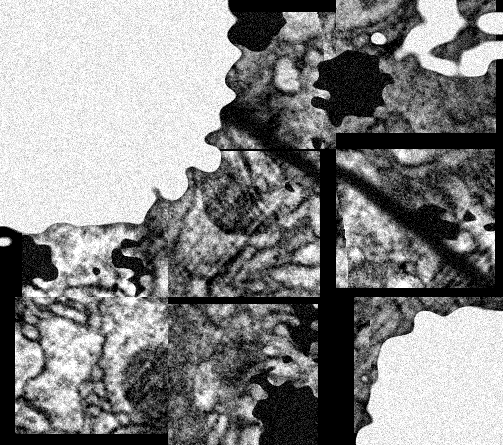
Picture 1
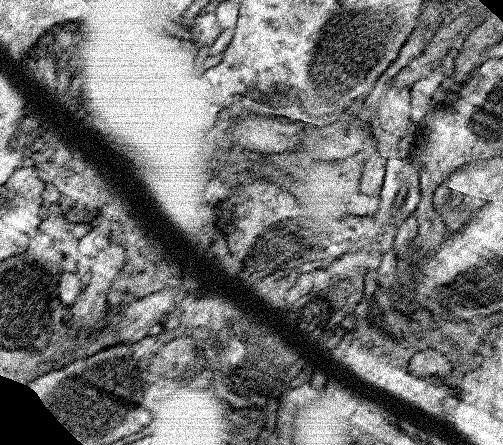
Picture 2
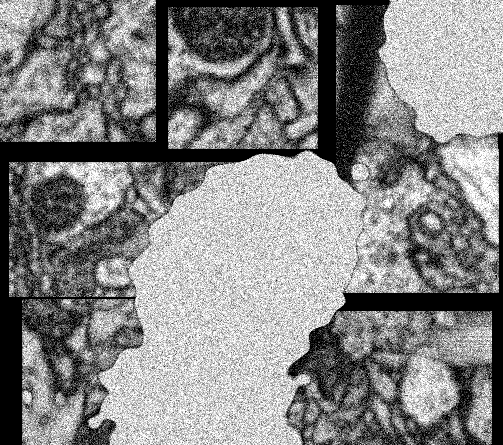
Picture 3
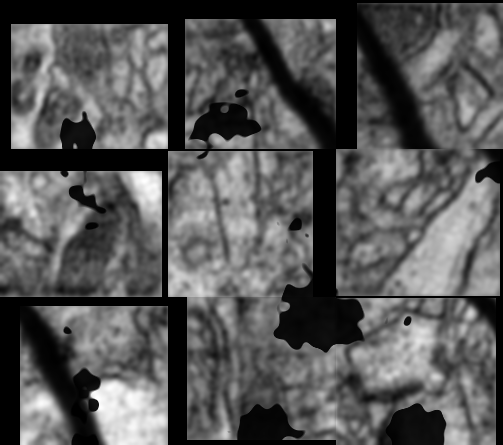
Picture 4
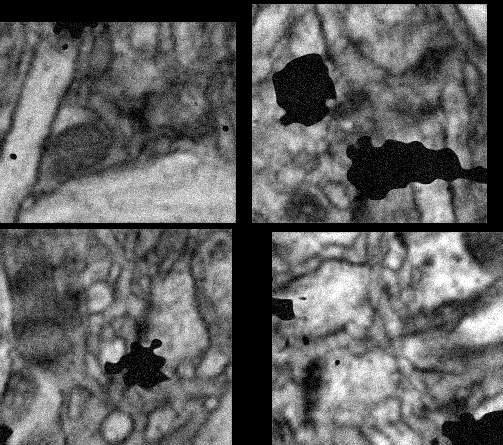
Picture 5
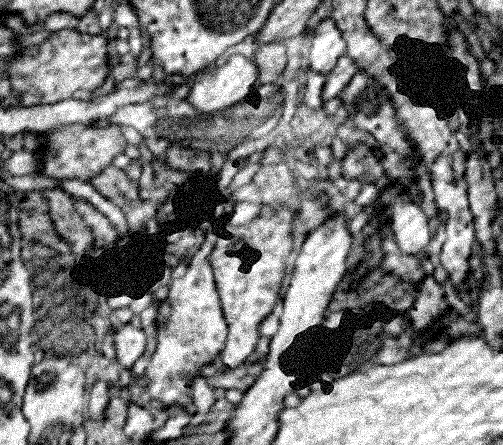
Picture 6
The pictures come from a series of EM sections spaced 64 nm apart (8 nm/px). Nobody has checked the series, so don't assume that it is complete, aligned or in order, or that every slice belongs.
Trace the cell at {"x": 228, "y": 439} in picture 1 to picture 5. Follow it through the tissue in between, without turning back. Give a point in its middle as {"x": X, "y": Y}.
{"x": 99, "y": 272}

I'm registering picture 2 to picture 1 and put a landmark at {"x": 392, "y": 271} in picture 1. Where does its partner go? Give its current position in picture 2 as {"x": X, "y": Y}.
{"x": 162, "y": 309}

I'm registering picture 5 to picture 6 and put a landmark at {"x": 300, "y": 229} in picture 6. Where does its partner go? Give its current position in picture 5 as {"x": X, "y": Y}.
{"x": 32, "y": 28}

